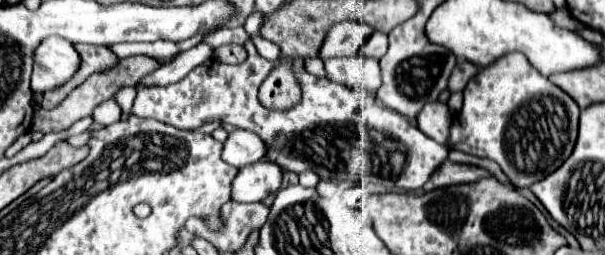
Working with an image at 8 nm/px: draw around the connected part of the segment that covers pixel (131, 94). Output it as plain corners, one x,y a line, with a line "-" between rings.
123,87
123,89
115,95
115,99
117,99
117,103
121,105
123,111
125,111
125,109
131,109
133,99
135,99
135,87

